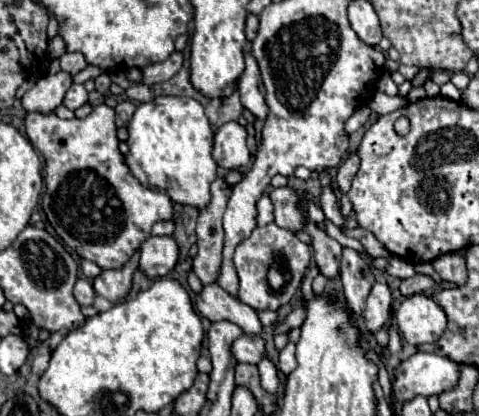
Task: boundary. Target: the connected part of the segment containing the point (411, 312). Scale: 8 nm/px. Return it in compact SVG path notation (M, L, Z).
M422 293L410 295L400 303L396 321L400 335L414 347L434 343L446 331L446 313Z

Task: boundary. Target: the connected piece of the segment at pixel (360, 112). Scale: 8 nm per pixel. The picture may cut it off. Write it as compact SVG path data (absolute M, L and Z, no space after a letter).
M360 107L360 109L356 109L354 115L346 121L346 133L354 133L356 129L360 129L360 127L368 121L370 113L372 113L372 111L370 111L368 107Z

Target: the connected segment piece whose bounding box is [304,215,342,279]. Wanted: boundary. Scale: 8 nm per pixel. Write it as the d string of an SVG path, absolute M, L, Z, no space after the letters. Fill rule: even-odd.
M304 215L306 219L306 227L304 231L308 231L312 235L312 249L314 249L314 259L318 263L320 273L326 279L334 279L340 273L340 255L342 255L342 245L332 239L330 235L326 235L326 231L318 229L314 223L310 223L308 215Z

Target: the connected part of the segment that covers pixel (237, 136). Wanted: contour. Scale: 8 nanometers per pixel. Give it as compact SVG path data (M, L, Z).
M230 121L222 125L214 135L214 161L224 169L238 169L248 165L250 151L246 145L248 133L238 121Z

